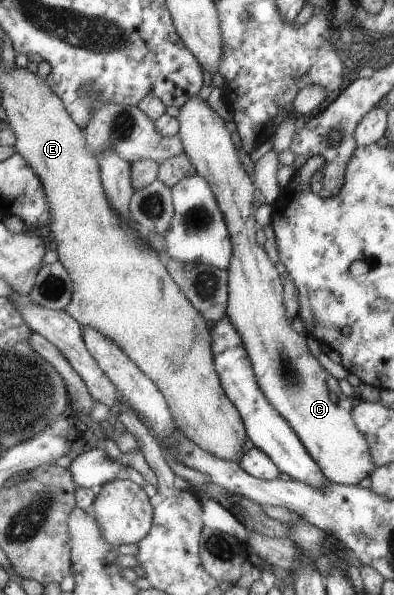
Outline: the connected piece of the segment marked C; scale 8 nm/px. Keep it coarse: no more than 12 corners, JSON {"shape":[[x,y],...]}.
{"shape":[[180,109],[232,242],[226,317],[325,478],[375,469],[346,396],[286,317],[236,133]]}

